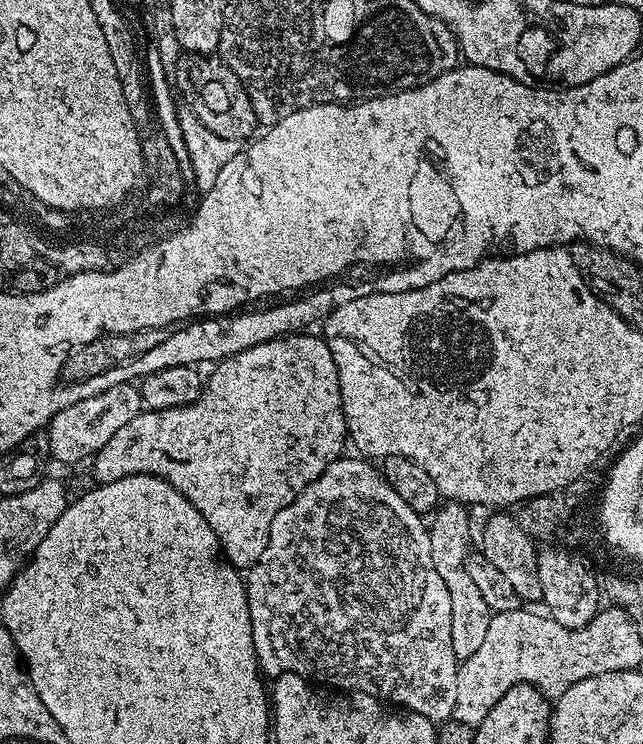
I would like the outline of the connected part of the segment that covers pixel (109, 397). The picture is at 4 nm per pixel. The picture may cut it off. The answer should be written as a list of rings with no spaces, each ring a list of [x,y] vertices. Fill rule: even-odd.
[[[132,382],[110,386],[110,390],[102,390],[102,394],[82,398],[82,402],[74,402],[74,406],[66,406],[66,410],[54,414],[46,425],[49,457],[60,464],[80,464],[83,460],[91,461],[96,452],[102,450],[102,446],[106,446],[106,442],[110,442],[110,438],[114,438],[114,434],[118,434],[118,430],[122,430],[122,426],[126,426],[126,422],[133,420],[142,411],[140,392],[135,388],[136,386]]]

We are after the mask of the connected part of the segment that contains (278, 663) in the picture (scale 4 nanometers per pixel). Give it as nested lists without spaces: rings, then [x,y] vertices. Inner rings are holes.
[[[353,456],[339,459],[328,464],[326,470],[314,480],[290,504],[270,522],[270,542],[262,550],[262,558],[253,568],[247,569],[246,587],[248,590],[248,609],[254,634],[254,650],[260,662],[260,671],[265,677],[275,678],[284,672],[296,672],[320,686],[331,686],[336,690],[369,692],[381,702],[422,714],[433,722],[452,719],[454,698],[458,698],[458,670],[460,664],[454,654],[454,642],[450,636],[450,594],[446,592],[446,582],[438,578],[434,570],[434,558],[430,554],[429,529],[422,521],[421,513],[410,510],[386,482],[383,473],[371,465],[371,461]]]

